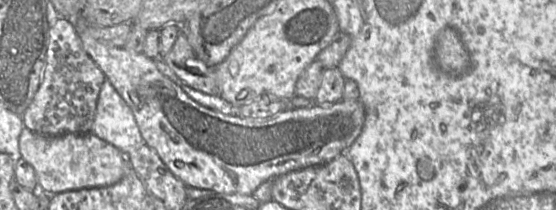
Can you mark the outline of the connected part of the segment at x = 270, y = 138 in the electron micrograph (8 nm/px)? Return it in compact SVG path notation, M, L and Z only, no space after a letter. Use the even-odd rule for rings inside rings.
M81 17L75 20L69 20L75 27L76 32L82 42L85 52L101 69L106 79L110 81L119 95L124 99L127 105L133 112L140 134L147 146L157 152L161 160L166 164L170 171L178 177L187 187L195 187L207 189L218 193L239 193L253 194L253 192L265 181L273 180L276 177L304 169L314 167L330 162L340 154L346 154L348 148L356 140L361 133L365 122L365 109L362 102L358 100L340 100L330 104L316 104L302 108L287 108L278 114L268 118L251 118L240 117L239 115L227 115L221 112L209 109L200 105L191 99L178 85L172 82L169 78L160 73L155 65L155 60L148 58L144 53L134 53L126 50L124 47L112 47L93 38L88 31L88 27L97 27L88 25Z

